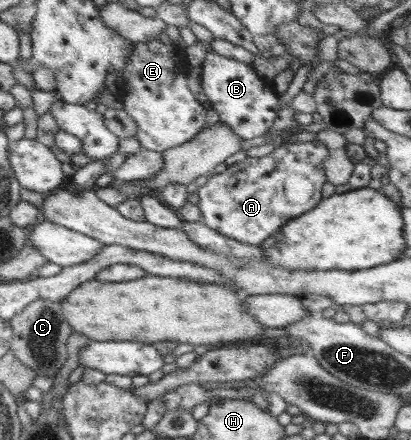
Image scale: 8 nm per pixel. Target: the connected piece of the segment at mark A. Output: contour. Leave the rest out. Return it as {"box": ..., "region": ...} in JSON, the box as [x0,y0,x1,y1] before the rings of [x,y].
{"box":[198,139,329,246],"region":[[[315,139],[286,143],[263,157],[245,159],[220,168],[205,185],[199,187],[198,207],[203,223],[226,238],[249,246],[260,246],[289,220],[315,208],[323,198],[325,159],[329,148]]]}

